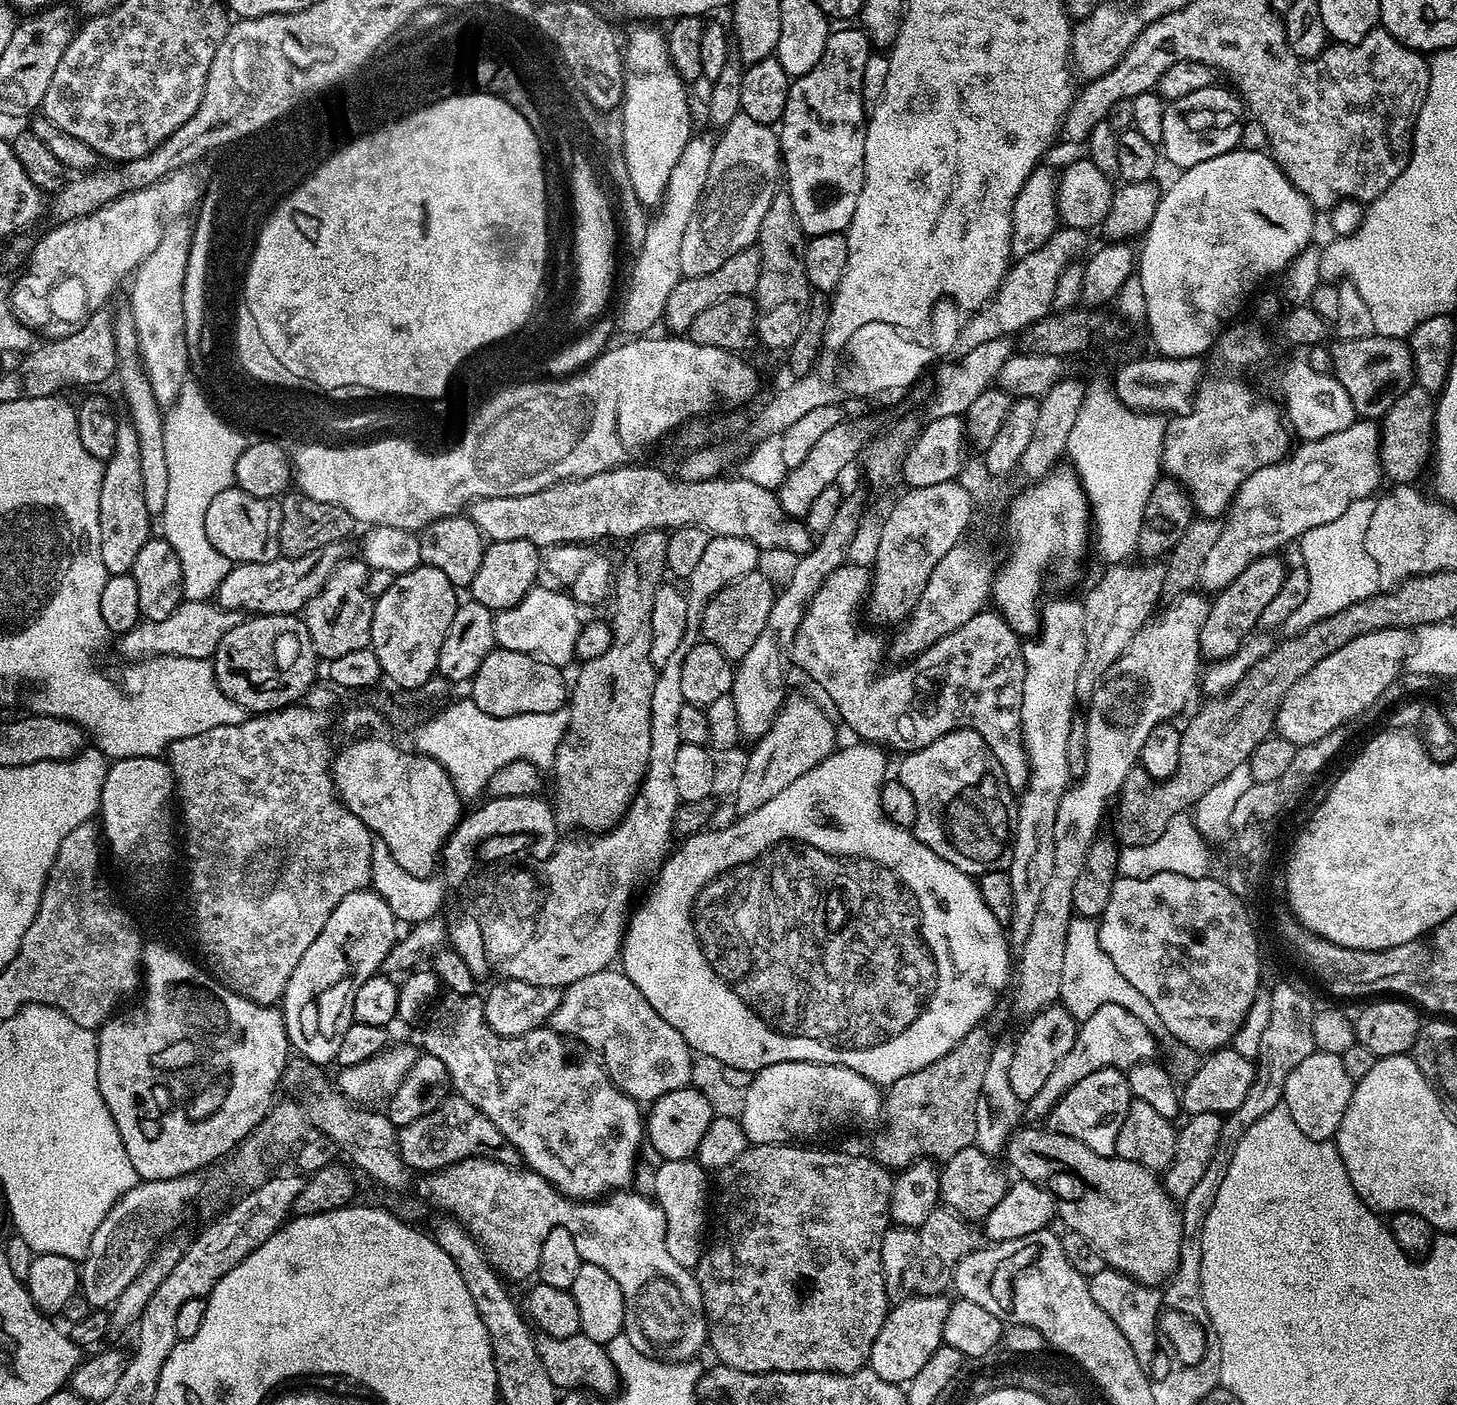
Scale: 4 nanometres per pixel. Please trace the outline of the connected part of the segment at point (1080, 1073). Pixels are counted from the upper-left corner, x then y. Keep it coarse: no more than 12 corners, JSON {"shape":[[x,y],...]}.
{"shape":[[1098,1006],[1027,1119],[1043,1121],[1070,1086],[1153,1059],[1157,1037],[1130,1010]]}

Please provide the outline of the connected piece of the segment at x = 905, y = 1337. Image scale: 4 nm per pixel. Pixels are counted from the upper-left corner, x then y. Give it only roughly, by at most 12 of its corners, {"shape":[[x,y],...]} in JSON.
{"shape":[[944,1294],[889,1307],[868,1355],[878,1378],[904,1386],[944,1338]]}

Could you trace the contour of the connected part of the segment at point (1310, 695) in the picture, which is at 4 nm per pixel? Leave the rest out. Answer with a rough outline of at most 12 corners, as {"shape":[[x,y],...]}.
{"shape":[[1405,629],[1350,638],[1285,694],[1296,747],[1367,713],[1401,675]]}

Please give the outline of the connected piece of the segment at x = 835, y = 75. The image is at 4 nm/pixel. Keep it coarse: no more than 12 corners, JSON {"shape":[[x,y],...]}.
{"shape":[[829,31],[778,125],[793,214],[844,232],[864,185],[870,55]]}

